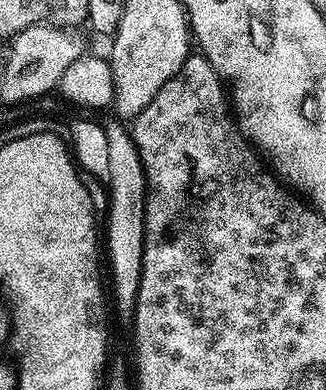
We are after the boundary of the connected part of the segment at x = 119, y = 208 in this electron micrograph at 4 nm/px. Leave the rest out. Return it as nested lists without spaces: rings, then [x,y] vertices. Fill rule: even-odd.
[[[118,120],[115,121],[111,121],[109,123],[106,122],[106,124],[103,125],[105,137],[108,139],[109,147],[109,177],[107,181],[109,182],[109,186],[111,186],[111,214],[109,214],[107,217],[107,245],[105,241],[105,253],[106,256],[107,253],[109,256],[111,256],[111,277],[113,280],[115,280],[115,309],[120,313],[121,316],[131,319],[135,316],[135,296],[139,294],[139,280],[141,279],[141,267],[143,266],[143,202],[147,196],[147,180],[143,174],[143,164],[139,158],[137,147],[135,146],[134,136],[132,136],[128,130],[126,133],[126,131],[118,125],[118,123],[120,124]]]

